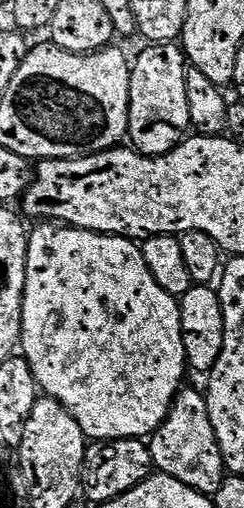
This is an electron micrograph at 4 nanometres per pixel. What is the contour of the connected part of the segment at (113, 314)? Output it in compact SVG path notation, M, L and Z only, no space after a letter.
M38 224L35 226L38 227L36 227L35 230L31 229L29 231L26 240L26 283L24 284L24 290L22 292L22 336L20 339L20 350L25 357L27 364L32 368L34 378L38 381L41 393L55 398L55 400L58 401L58 403L61 404L76 420L76 424L80 426L82 433L86 435L87 439L97 440L99 442L109 442L115 438L149 439L154 431L159 430L160 427L162 427L162 421L166 419L168 412L170 411L170 405L173 404L175 396L178 395L178 391L183 389L184 382L182 382L182 377L184 377L185 374L188 374L186 350L179 344L182 337L182 325L180 324L180 314L178 312L179 299L173 294L164 292L164 288L160 288L160 284L156 284L154 273L148 268L148 264L144 260L144 256L142 255L142 251L137 241L129 238L120 238L116 234L97 234L91 230L75 230L61 224Z

